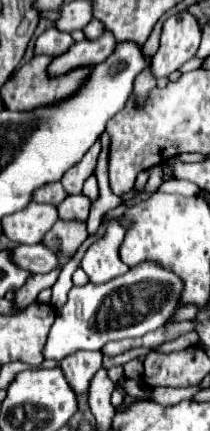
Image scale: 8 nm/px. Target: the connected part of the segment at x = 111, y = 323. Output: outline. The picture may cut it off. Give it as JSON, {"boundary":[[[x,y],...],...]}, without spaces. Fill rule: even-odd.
{"boundary":[[[144,262],[144,266],[136,266],[136,270],[130,268],[128,274],[106,284],[88,282],[86,286],[74,286],[68,294],[68,302],[58,310],[60,314],[56,314],[42,352],[44,360],[60,362],[78,350],[102,350],[102,346],[112,340],[140,338],[164,326],[176,310],[180,290],[180,278],[168,270],[160,270],[154,262]]]}

